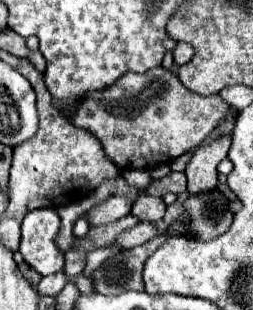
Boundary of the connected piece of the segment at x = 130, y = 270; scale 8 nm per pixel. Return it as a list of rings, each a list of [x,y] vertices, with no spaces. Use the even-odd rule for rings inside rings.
[[[183,214],[177,218],[177,222],[181,224],[179,230],[165,230],[163,234],[159,234],[157,238],[153,238],[151,242],[131,248],[131,250],[123,250],[117,256],[109,258],[95,274],[93,274],[93,286],[97,292],[101,294],[121,294],[127,290],[143,290],[143,264],[149,256],[153,256],[153,252],[165,242],[165,238],[177,236],[177,234],[189,234],[189,224],[191,218],[189,214]]]

